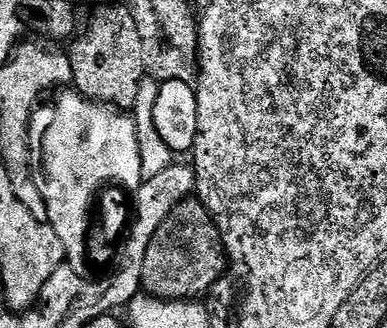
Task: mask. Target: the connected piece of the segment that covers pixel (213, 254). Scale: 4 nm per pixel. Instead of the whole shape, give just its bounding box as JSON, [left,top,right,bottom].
[141,199,227,301]

